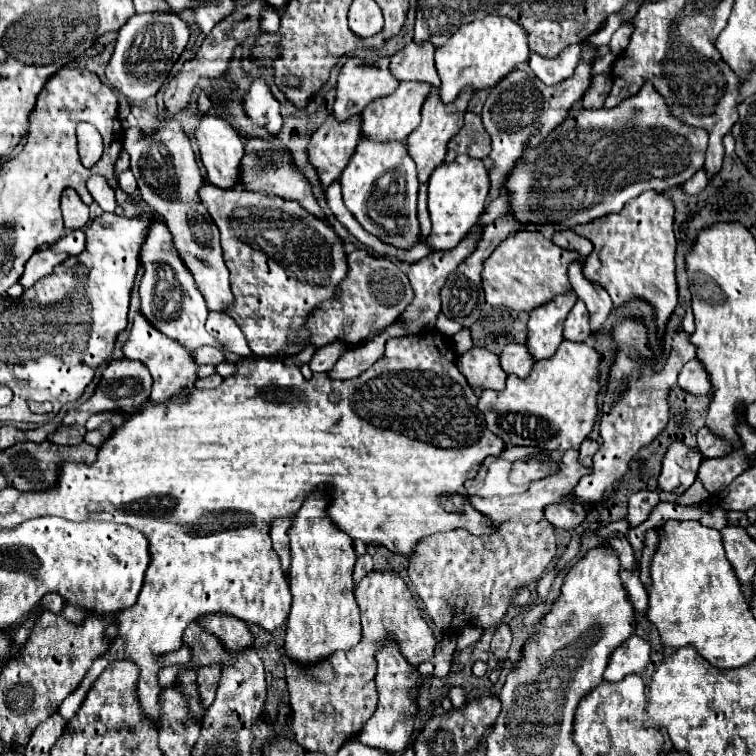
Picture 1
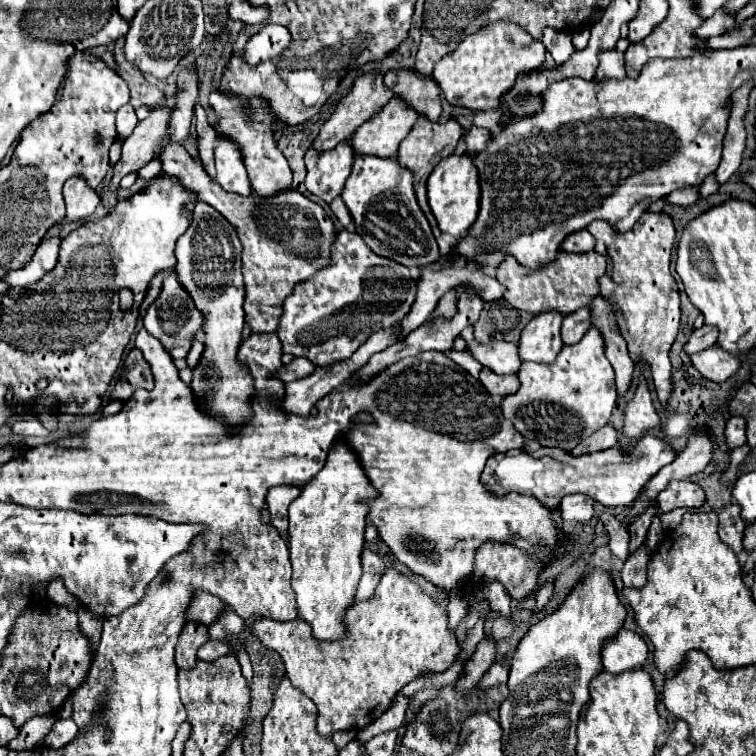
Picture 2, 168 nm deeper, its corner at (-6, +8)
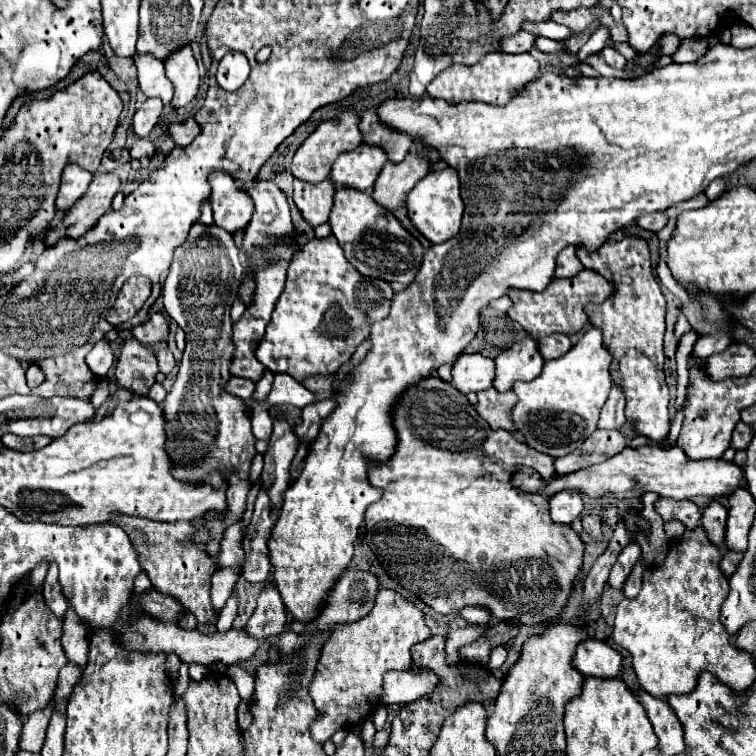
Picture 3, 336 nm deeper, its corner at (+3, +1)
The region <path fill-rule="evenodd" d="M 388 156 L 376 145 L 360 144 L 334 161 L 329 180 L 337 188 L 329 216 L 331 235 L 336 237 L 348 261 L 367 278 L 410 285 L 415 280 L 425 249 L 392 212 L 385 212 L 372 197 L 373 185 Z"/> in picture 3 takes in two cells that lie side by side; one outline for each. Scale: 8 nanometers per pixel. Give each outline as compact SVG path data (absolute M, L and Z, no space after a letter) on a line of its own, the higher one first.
M362 143L356 149L340 154L332 165L329 180L336 188L372 191L378 174L388 161L384 149Z
M337 188L329 216L331 235L336 237L340 243L340 248L343 249L348 261L351 261L357 271L365 277L408 286L416 278L425 249L417 237L413 237L407 228L401 225L400 220L393 216L392 212L385 212L384 208L377 204L372 194L371 190L360 192L355 188Z

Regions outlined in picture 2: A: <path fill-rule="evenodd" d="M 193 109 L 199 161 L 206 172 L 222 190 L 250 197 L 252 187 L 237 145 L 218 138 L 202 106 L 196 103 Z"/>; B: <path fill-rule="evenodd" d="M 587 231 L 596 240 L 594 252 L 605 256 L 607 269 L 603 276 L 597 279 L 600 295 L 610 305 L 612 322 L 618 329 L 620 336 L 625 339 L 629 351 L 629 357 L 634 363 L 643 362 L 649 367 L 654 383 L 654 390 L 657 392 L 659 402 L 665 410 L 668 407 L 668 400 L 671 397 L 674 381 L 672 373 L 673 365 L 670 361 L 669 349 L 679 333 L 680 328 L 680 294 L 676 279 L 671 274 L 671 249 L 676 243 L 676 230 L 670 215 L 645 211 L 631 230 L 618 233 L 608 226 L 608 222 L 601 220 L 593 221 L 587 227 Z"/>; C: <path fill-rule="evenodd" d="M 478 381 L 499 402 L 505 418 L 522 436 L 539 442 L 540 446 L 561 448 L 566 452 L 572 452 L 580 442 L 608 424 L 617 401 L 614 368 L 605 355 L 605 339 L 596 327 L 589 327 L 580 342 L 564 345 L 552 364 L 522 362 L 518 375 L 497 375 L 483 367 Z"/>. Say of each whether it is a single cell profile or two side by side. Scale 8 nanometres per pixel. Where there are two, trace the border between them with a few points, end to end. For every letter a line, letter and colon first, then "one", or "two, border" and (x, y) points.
A: two, border (217, 137), (213, 144), (213, 163), (216, 170), (215, 180)
B: one
C: two, border (518, 375), (520, 385), (517, 391), (504, 397), (500, 402)

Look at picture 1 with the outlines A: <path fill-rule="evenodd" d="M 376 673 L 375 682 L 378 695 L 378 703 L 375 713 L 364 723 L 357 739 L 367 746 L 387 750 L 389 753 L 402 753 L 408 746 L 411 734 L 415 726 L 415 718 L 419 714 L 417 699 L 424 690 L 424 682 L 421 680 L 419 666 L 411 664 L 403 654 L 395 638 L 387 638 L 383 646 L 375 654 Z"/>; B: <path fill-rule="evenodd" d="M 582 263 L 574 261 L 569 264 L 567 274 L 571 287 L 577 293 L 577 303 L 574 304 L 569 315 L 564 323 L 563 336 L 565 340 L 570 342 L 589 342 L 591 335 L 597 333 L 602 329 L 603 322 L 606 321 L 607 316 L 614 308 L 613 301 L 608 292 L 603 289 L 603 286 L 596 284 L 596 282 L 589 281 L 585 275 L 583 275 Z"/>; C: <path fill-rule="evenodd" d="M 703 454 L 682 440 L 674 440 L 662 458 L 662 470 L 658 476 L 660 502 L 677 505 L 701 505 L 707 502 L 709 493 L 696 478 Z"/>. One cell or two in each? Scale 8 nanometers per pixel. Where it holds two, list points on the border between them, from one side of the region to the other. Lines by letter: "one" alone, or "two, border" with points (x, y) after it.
A: one
B: two, border (578, 299), (586, 305), (589, 327), (593, 333)
C: two, border (696, 478), (681, 492), (659, 490)

